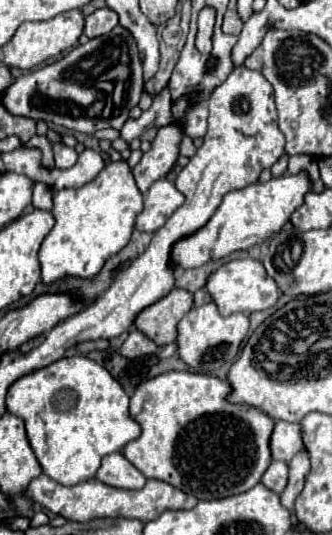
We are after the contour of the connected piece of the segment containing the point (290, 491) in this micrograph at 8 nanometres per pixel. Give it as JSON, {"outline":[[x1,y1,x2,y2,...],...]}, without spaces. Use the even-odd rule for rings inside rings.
{"outline":[[302,450,288,464,288,484,286,484,284,492,280,494,280,502,284,508,292,510,296,496,302,492,306,470,310,470,310,460,306,458,306,452]]}

